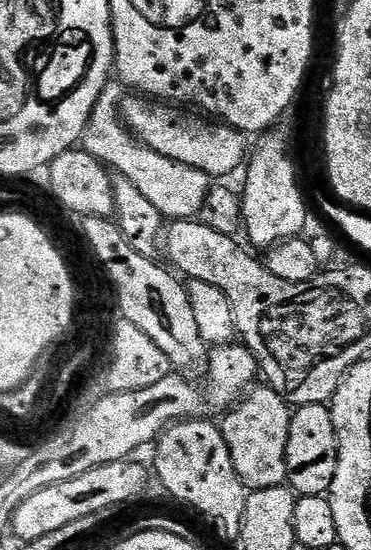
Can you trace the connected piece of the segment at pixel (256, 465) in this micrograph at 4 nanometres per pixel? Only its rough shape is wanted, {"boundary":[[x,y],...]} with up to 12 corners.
{"boundary":[[251,388],[220,421],[250,491],[287,484],[292,409]]}

